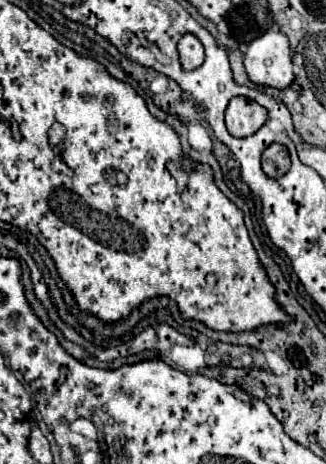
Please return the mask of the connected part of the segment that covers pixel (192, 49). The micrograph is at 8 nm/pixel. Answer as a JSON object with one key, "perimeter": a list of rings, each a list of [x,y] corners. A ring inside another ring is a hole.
{"perimeter":[[[184,34],[180,38],[178,54],[180,54],[180,64],[184,70],[196,70],[204,62],[204,48],[198,42],[198,38],[192,34]]]}

